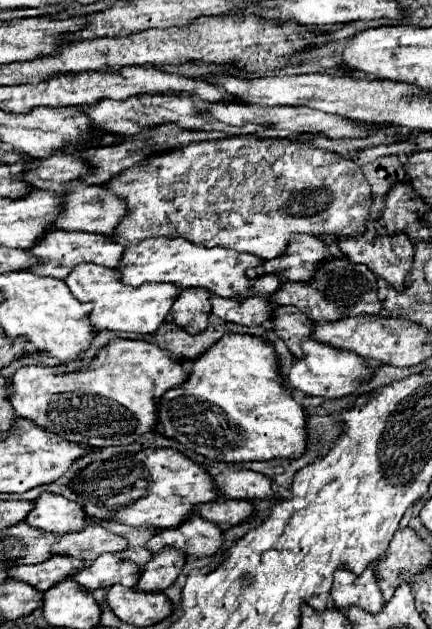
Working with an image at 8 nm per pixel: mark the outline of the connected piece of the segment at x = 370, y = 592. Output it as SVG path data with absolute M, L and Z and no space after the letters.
M368 566L360 576L352 570L338 568L334 572L332 602L340 610L348 606L360 606L368 612L380 612L384 598L374 576L374 566Z

